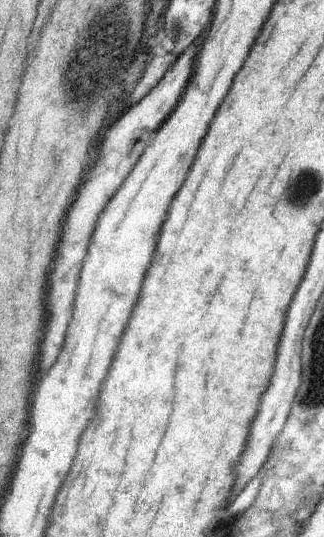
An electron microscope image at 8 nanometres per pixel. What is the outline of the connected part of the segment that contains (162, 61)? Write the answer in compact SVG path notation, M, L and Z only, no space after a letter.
M175 53L152 56L150 59L146 59L146 68L130 94L128 104L140 103L166 77L166 73L170 71L176 59L178 59L178 55Z

